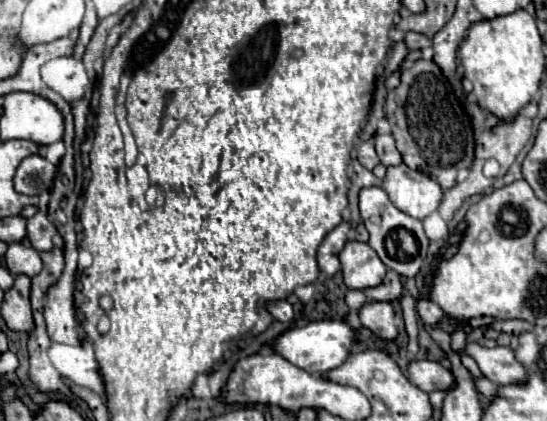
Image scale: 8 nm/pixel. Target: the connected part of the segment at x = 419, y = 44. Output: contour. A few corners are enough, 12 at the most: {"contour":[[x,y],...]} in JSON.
{"contour":[[406,33],[404,43],[408,49],[424,49],[432,39],[422,33]]}

